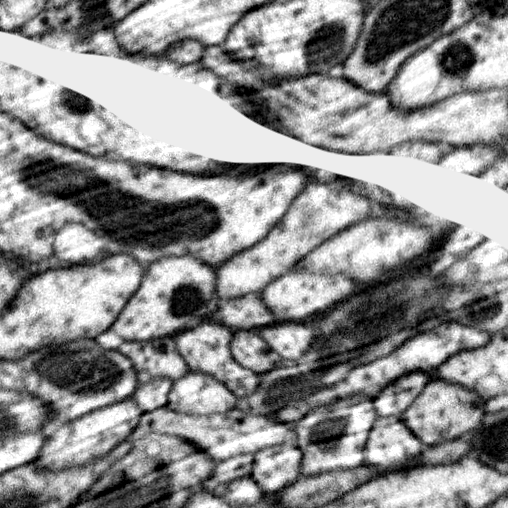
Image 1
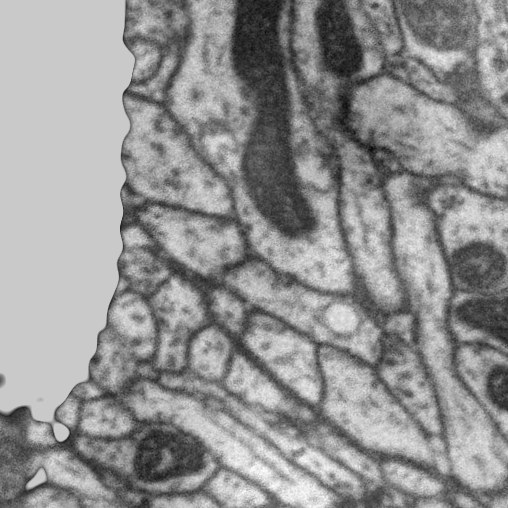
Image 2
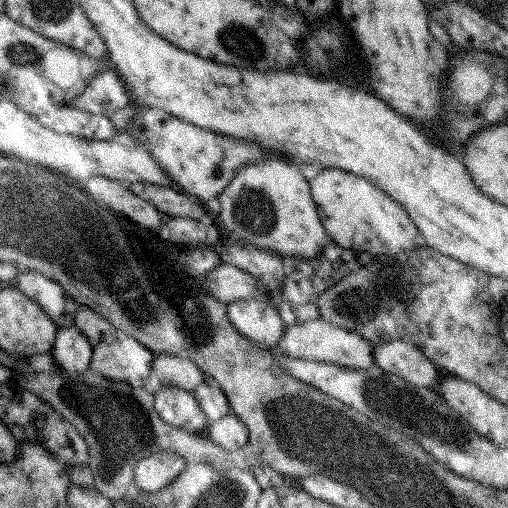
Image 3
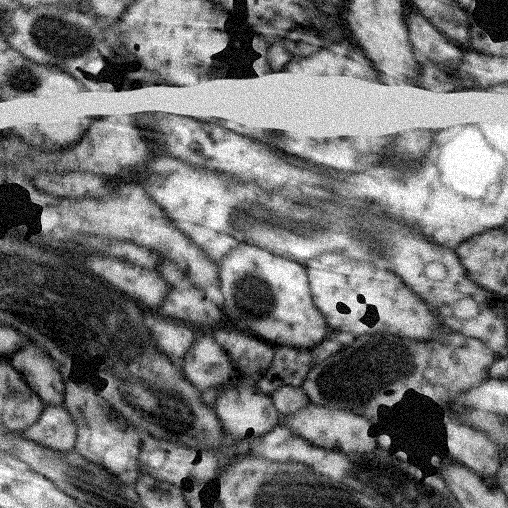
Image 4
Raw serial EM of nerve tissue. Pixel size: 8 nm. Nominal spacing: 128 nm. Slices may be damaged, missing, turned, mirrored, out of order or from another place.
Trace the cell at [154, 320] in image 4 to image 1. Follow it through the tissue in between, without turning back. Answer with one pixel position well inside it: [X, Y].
[287, 341]

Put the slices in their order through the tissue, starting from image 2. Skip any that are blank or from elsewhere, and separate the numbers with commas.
2, 1, 4, 3

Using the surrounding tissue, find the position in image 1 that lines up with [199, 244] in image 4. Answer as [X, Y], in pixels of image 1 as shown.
[251, 250]

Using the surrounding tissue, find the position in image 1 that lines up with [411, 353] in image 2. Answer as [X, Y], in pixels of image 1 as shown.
[370, 150]

